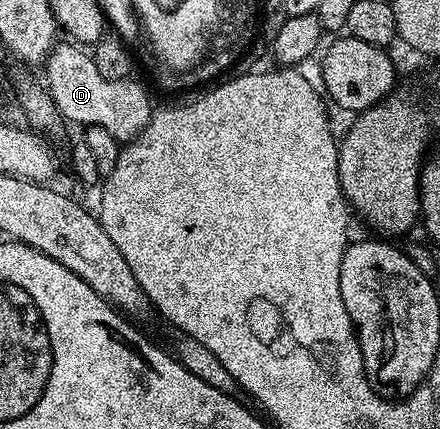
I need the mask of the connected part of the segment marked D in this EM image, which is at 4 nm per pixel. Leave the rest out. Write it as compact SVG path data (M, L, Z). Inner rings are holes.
M60 42L48 55L42 71L48 75L46 87L52 96L52 101L56 104L56 109L60 111L61 117L65 121L73 120L79 126L102 126L102 130L110 130L114 138L121 142L135 140L136 136L148 124L148 119L152 117L154 103L148 97L148 92L140 84L135 84L135 79L127 80L107 80L102 78L98 66L94 66L91 55L83 47L72 42Z

